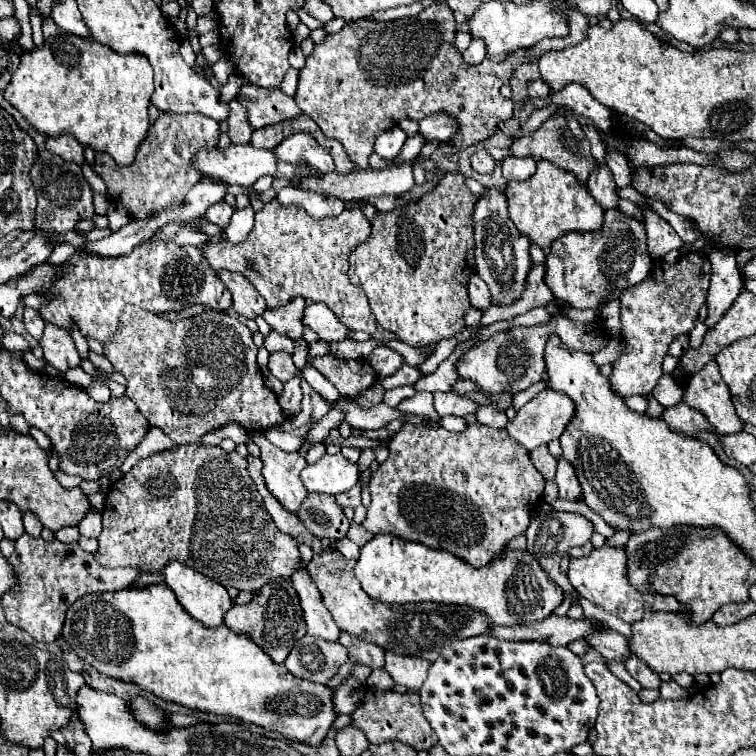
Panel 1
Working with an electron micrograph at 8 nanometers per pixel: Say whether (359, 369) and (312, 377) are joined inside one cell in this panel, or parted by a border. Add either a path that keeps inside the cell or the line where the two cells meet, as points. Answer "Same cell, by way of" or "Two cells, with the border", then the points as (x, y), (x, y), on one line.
Two cells, with the border (311, 363), (337, 388), (340, 396)

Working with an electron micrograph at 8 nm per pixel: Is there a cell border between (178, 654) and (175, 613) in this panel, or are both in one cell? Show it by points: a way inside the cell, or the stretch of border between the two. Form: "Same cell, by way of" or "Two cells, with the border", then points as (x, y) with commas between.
Same cell, by way of (180, 634)

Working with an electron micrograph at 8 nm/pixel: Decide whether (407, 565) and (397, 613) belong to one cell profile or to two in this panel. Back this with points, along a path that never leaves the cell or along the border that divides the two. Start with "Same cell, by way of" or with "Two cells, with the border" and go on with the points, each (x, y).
Two cells, with the border (356, 561), (355, 576), (360, 582), (361, 588), (373, 600), (387, 604), (429, 601), (437, 604), (462, 605), (470, 607), (474, 611), (479, 611)

